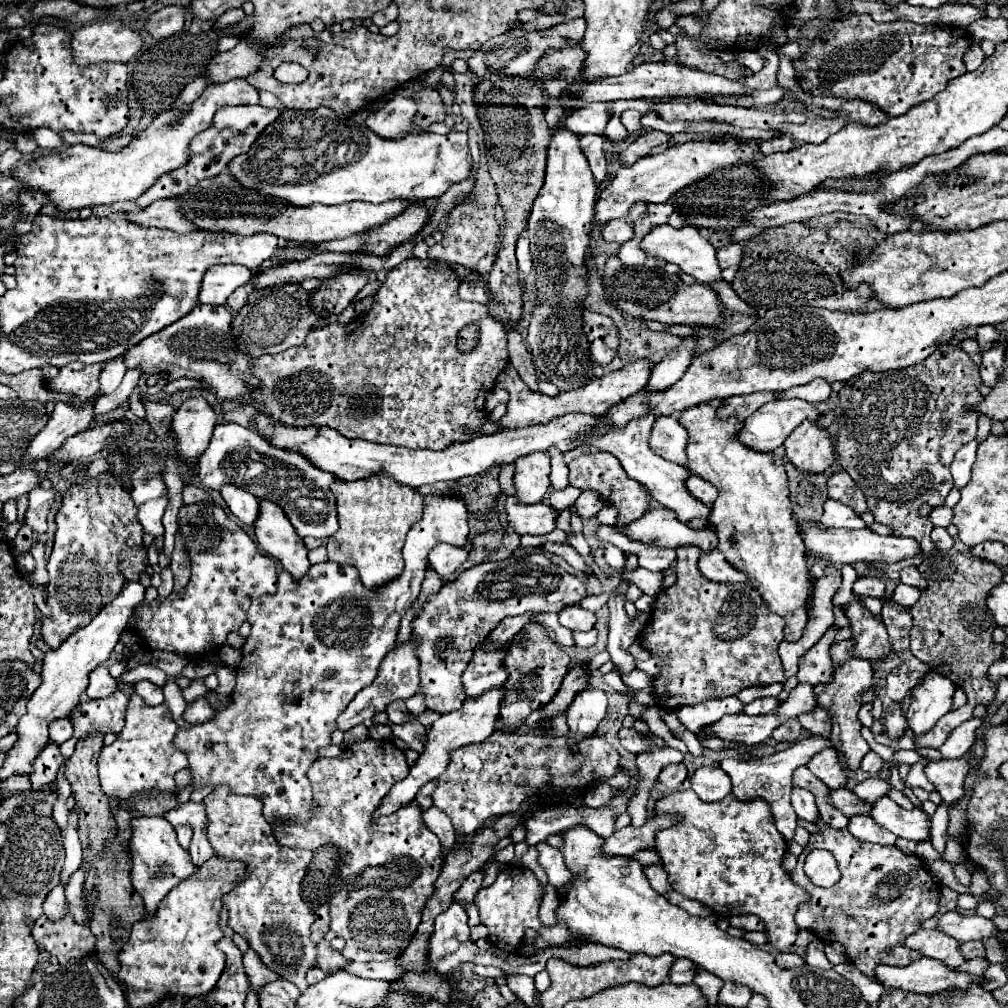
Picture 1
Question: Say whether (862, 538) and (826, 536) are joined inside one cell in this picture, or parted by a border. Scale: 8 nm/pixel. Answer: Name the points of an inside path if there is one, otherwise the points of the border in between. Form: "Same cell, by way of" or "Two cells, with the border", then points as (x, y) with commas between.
Same cell, by way of (847, 543)

